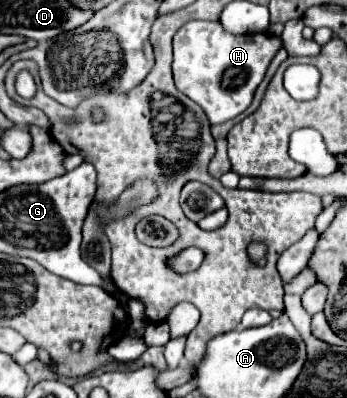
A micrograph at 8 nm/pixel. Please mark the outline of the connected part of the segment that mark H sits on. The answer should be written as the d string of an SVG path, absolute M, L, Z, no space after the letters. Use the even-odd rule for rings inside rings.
M187 22L173 38L175 86L205 110L211 124L231 120L251 104L267 66L281 46L281 36L269 32L233 36L223 30L221 22Z

